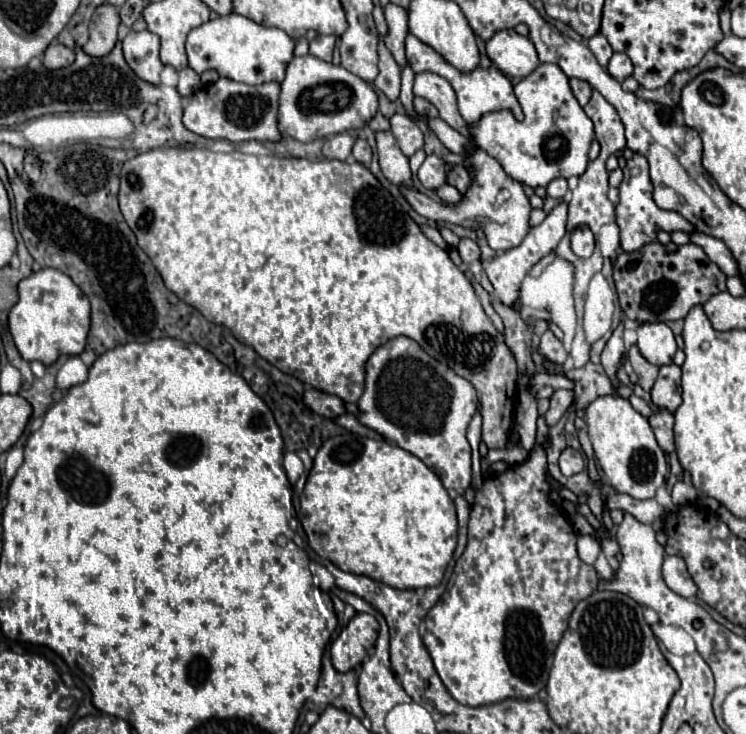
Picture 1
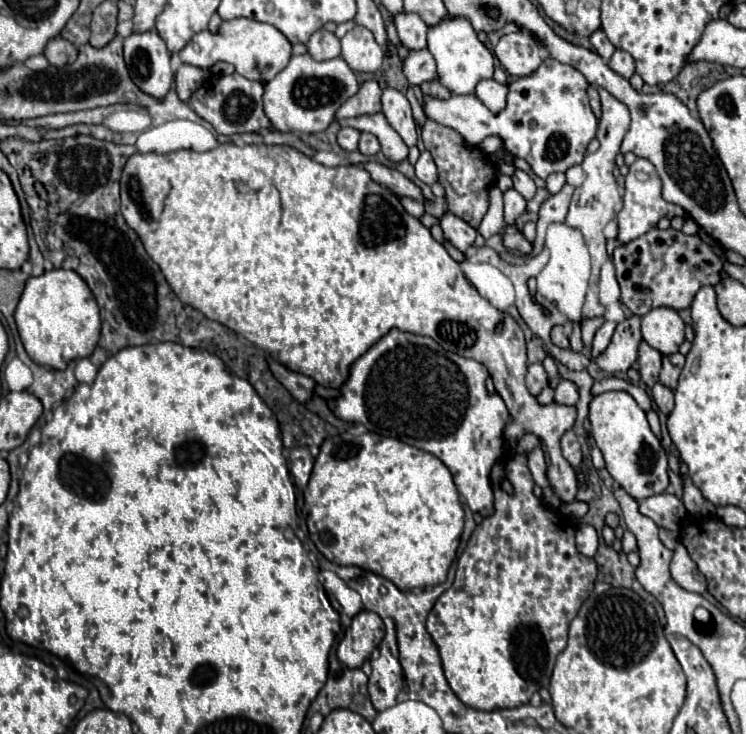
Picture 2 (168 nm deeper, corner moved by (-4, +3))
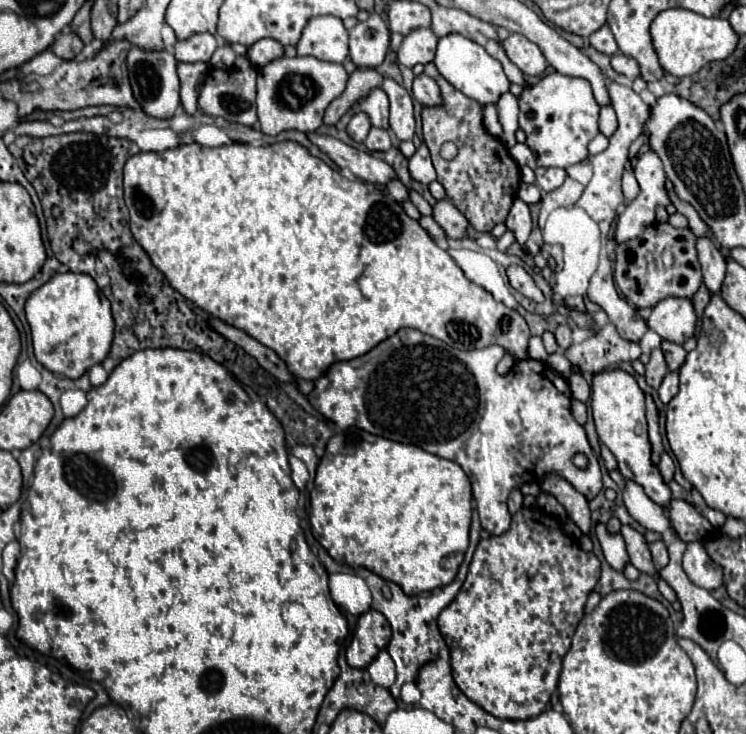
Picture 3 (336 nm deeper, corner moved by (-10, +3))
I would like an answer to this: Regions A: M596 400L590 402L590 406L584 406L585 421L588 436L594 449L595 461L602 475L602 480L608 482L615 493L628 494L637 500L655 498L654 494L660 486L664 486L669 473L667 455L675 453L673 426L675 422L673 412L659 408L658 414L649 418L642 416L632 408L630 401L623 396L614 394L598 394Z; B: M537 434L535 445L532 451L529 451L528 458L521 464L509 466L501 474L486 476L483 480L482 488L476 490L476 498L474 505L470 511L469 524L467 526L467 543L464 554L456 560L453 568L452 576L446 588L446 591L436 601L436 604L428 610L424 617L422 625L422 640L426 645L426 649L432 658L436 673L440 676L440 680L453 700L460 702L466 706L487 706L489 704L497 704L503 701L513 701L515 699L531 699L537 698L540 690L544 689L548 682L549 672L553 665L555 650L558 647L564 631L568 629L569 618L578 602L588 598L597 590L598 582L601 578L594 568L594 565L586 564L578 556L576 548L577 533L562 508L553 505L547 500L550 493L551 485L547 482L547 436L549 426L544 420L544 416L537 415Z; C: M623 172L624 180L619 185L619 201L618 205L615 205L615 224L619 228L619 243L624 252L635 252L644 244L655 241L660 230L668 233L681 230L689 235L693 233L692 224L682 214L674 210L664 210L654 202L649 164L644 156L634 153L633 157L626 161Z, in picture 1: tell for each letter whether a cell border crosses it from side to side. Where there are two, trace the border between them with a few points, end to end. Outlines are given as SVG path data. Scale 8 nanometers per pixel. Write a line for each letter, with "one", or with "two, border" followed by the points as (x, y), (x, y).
A: two, border (649, 418), (648, 423), (653, 436), (666, 455)
B: one
C: one

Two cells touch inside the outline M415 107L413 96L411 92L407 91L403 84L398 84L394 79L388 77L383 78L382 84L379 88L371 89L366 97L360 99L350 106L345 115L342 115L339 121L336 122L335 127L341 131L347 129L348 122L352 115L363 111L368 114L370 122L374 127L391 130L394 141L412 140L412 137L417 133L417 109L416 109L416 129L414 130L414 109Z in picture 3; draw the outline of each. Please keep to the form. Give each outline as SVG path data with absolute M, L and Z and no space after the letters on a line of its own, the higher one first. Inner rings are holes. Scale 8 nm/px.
M388 77L383 78L382 84L379 87L386 92L389 99L389 125L394 141L412 140L412 137L417 133L417 109L416 109L416 129L414 130L414 109L415 103L411 92L407 91L403 84L398 84L394 79Z
M371 89L366 97L353 103L350 109L346 111L346 114L342 115L340 120L336 122L336 129L345 131L352 115L359 111L368 114L370 122L372 122L374 127L389 130L389 99L386 92L382 91L382 89Z

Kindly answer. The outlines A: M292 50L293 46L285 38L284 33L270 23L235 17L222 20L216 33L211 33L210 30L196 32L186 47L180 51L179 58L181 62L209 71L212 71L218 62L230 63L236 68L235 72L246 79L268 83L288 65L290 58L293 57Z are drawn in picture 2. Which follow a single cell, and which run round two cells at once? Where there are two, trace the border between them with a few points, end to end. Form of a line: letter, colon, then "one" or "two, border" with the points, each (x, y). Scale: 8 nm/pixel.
A: one

